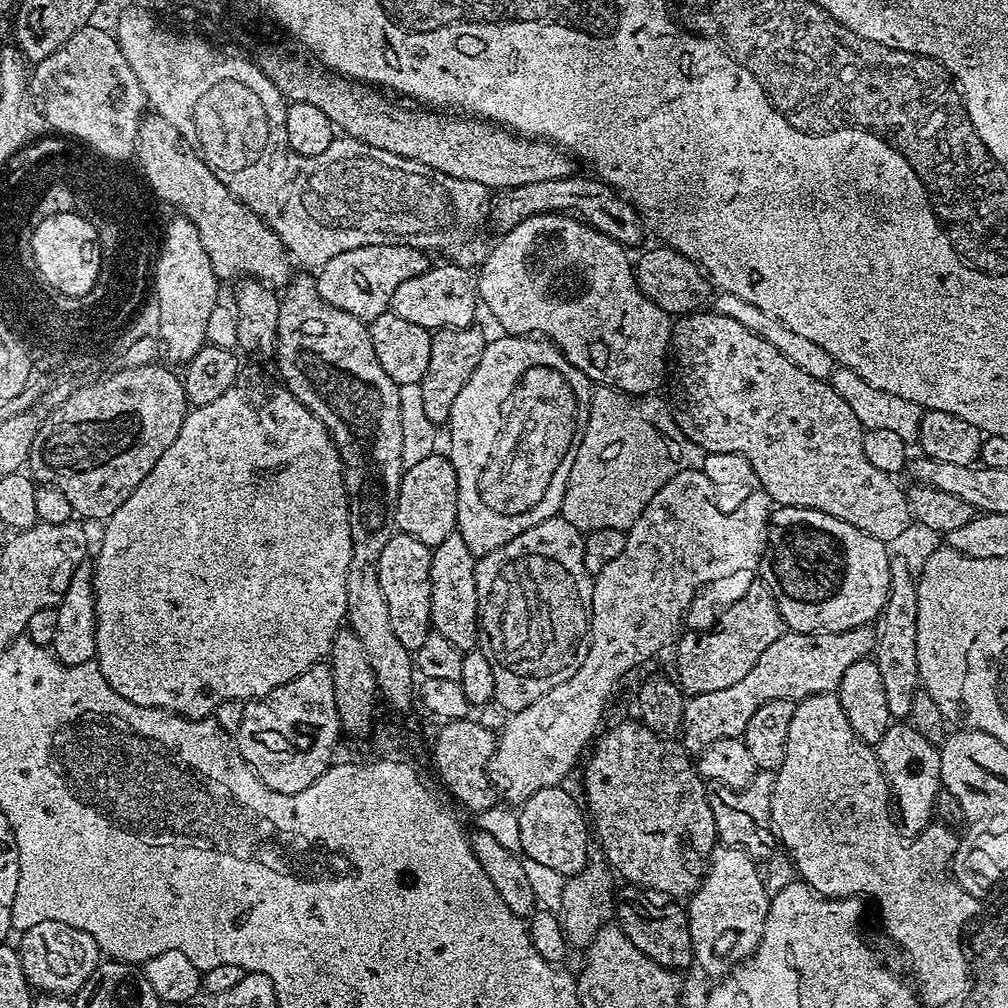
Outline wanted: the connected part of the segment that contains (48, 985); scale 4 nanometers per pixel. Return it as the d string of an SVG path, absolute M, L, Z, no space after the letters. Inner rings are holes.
M38 922L38 926L30 926L30 930L26 930L19 939L22 970L29 985L41 993L79 992L86 978L90 978L90 974L102 960L100 947L96 945L94 938L74 926L66 926L66 922Z

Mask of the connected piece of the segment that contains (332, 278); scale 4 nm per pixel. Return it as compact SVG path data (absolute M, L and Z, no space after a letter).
M377 242L358 246L330 258L318 269L316 289L318 294L330 306L348 314L354 314L359 320L370 322L383 312L389 311L392 295L402 282L428 271L429 257L421 249L399 242Z

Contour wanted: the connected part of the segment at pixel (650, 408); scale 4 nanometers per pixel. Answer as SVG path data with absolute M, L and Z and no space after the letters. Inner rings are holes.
M596 386L592 390L588 424L580 439L580 445L570 470L564 500L560 503L560 512L564 520L570 522L581 533L603 530L627 530L640 517L642 510L674 478L674 474L685 468L703 469L705 453L676 424L672 409L659 400L659 395L631 396L611 386Z

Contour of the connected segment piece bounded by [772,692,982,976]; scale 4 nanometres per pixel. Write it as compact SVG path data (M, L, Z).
M823 692L817 696L805 696L803 700L796 704L794 718L790 718L790 734L786 738L786 754L784 759L779 768L775 769L774 772L772 827L782 848L784 844L785 850L792 855L792 860L796 863L796 872L800 875L797 877L803 883L809 884L821 896L829 898L873 896L880 903L880 920L884 923L885 934L912 959L910 968L914 976L922 976L922 964L934 964L934 956L936 956L934 940L940 938L944 932L952 932L952 924L961 924L963 916L972 916L973 913L979 913L982 908L980 906L981 897L979 895L973 894L967 887L956 888L956 884L948 884L948 876L944 876L944 860L948 860L948 852L952 852L952 847L958 842L957 833L944 826L933 827L923 836L907 837L900 831L897 821L894 819L893 809L890 807L888 780L884 777L884 770L880 760L876 757L873 745L862 742L858 738L858 734L854 734L854 730L850 730L850 722L842 710L839 695Z

